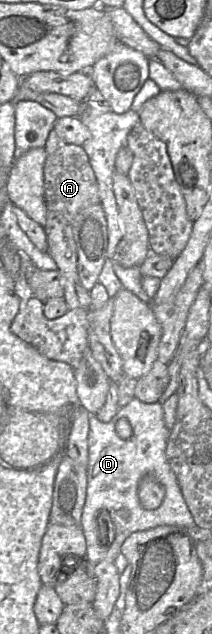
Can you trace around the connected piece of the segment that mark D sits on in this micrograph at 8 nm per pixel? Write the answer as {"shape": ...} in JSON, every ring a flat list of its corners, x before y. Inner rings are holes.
{"shape":[[133,398,126,406,119,408,116,415,109,422,101,422,96,415,89,414,88,434,88,466,86,499,82,511,81,528,86,540,86,561,94,565,100,561,115,561,121,553,121,545,126,538,134,532,144,531,162,525,182,527,196,526,193,516,184,500,177,478,172,471,166,457,166,446,170,430,164,421,163,406,161,403,145,403],[120,418,126,418,132,427,132,436,128,439,120,438,115,431,115,424],[146,474,154,475,165,488,165,497,162,504,154,510,146,510,142,507,138,497,138,484],[113,505,122,505,122,511,118,511,115,518,111,518,115,528,106,534,106,540,98,537,97,518,101,511,113,509]]}

